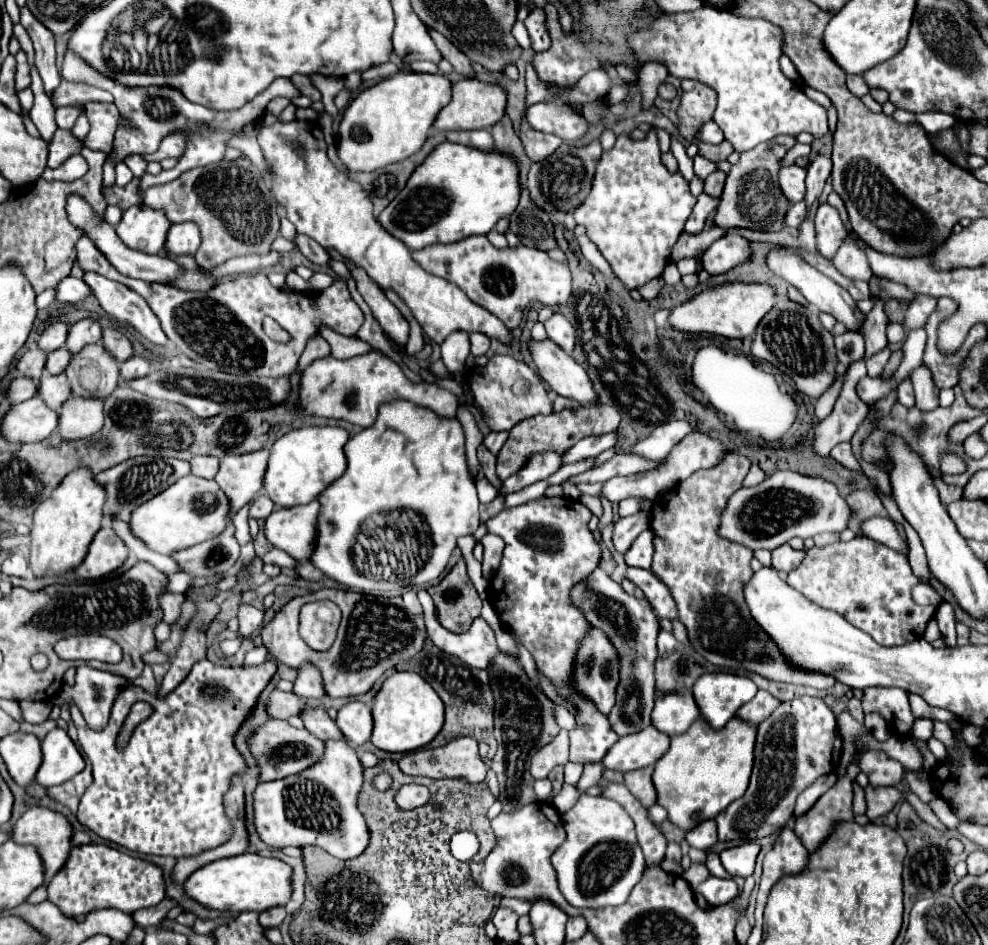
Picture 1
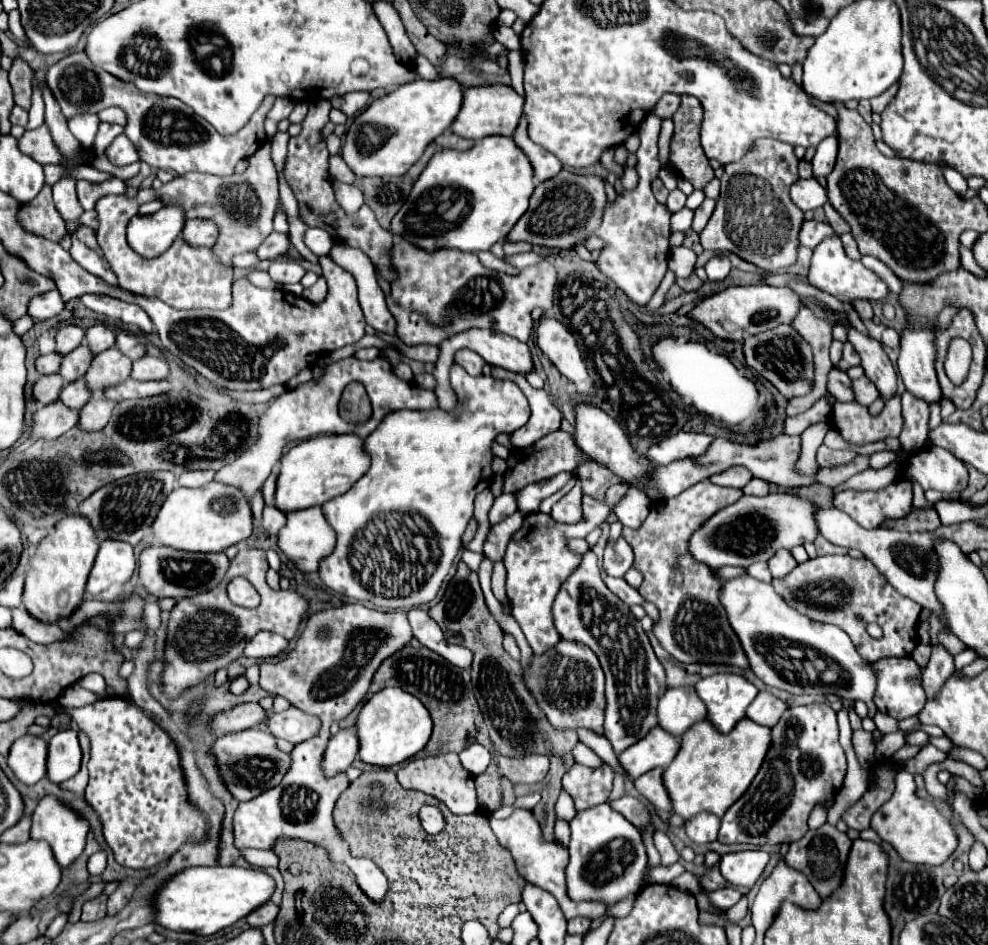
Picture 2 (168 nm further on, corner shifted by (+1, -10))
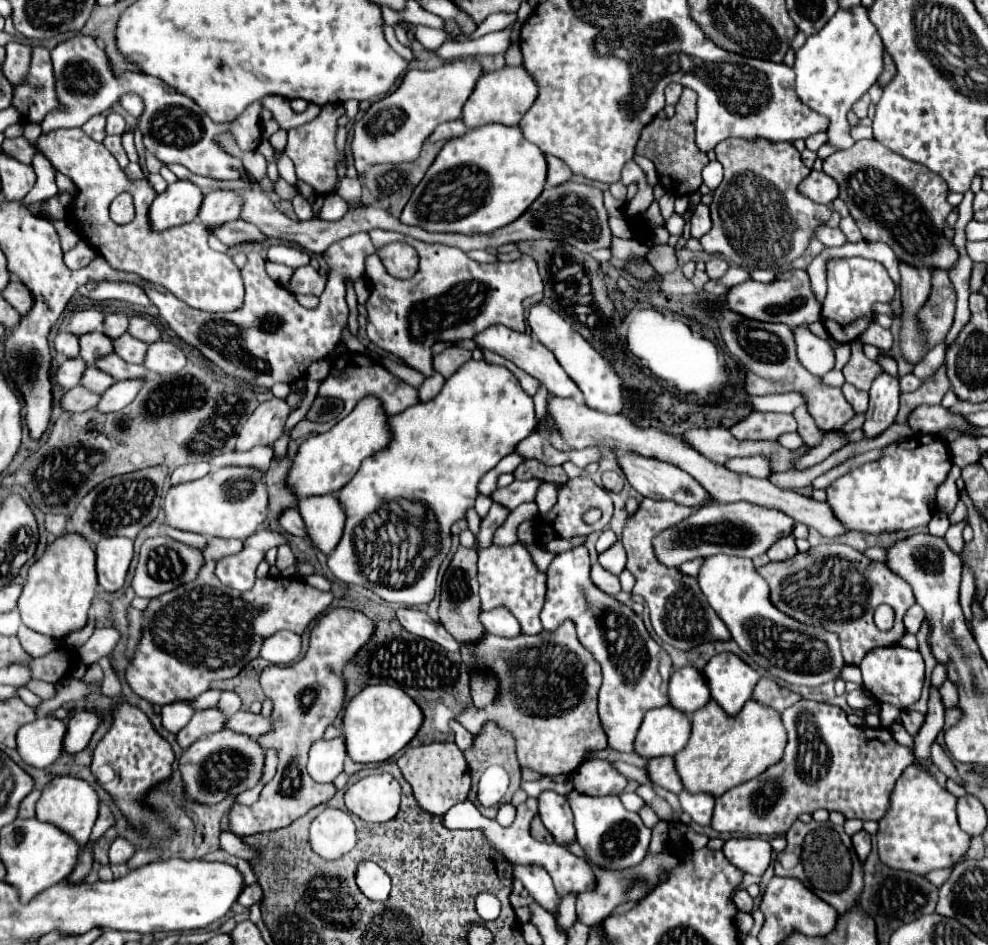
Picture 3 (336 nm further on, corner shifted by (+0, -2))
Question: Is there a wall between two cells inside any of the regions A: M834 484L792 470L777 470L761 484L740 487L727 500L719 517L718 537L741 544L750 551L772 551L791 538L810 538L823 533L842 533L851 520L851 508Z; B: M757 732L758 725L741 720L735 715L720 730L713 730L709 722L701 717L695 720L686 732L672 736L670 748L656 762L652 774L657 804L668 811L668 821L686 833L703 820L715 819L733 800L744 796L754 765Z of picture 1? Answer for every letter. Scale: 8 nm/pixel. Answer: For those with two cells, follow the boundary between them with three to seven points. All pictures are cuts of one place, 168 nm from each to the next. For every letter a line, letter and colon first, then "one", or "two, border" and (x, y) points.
A: one
B: one

